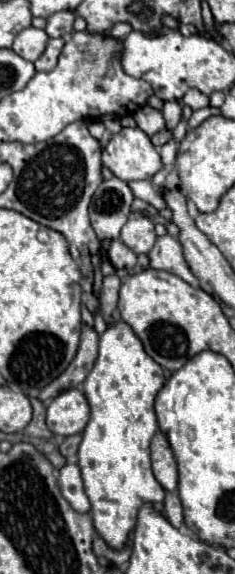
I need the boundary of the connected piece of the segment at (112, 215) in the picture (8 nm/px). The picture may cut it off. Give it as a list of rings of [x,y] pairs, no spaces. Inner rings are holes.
[[[120,178],[104,180],[98,186],[90,204],[90,222],[100,242],[120,238],[120,230],[130,216],[132,200],[132,188]]]

